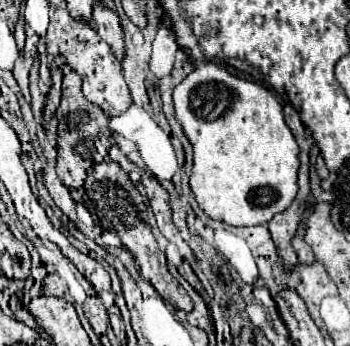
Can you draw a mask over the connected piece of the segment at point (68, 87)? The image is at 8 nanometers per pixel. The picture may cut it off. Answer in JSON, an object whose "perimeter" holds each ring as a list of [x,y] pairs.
{"perimeter":[[[68,70],[62,84],[62,102],[56,112],[58,118],[58,176],[68,188],[80,188],[86,180],[86,170],[108,156],[110,128],[108,118],[100,106],[88,102],[82,94],[82,78]]]}

